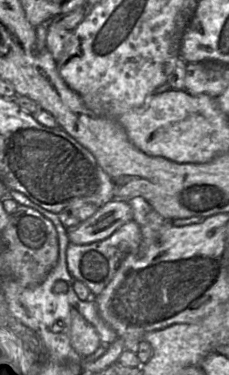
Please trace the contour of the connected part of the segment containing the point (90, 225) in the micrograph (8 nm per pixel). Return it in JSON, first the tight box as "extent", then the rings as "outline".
{"extent":[67,199,133,245],"outline":[[[112,199],[82,223],[67,228],[68,239],[70,243],[77,245],[99,242],[131,220],[133,212],[128,202]]]}

